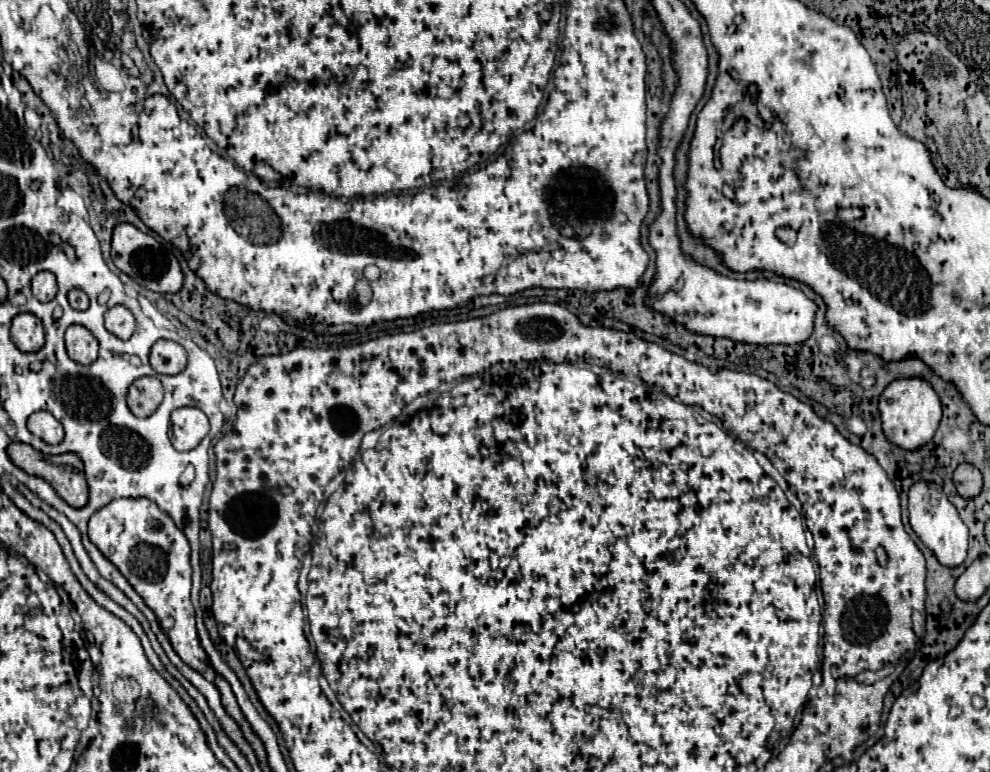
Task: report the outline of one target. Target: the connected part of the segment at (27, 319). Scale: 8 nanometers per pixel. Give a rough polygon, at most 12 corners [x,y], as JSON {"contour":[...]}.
{"contour":[[12,318],[10,336],[22,352],[44,346],[42,320]]}

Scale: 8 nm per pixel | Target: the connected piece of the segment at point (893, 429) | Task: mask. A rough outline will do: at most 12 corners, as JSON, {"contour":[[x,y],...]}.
{"contour":[[924,378],[880,396],[888,440],[912,450],[934,436],[942,402]]}

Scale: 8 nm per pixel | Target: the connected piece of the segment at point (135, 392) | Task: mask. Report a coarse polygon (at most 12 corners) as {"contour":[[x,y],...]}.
{"contour":[[142,376],[128,388],[128,408],[146,418],[162,402],[162,384]]}

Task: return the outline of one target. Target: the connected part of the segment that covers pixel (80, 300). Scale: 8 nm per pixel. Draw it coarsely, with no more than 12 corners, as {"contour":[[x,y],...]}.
{"contour":[[78,288],[68,292],[68,302],[76,310],[88,308],[88,296]]}

